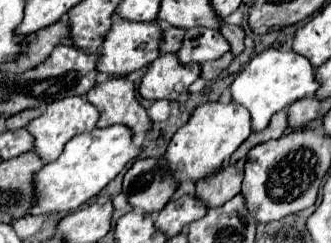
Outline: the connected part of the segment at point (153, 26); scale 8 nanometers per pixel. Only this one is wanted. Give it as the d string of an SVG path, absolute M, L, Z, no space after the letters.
M113 18L113 26L109 34L105 36L105 42L101 44L101 58L99 58L99 72L107 72L113 76L127 76L129 72L135 72L143 66L149 66L159 54L163 44L163 30L159 28L157 20L153 22L133 22L125 18Z

